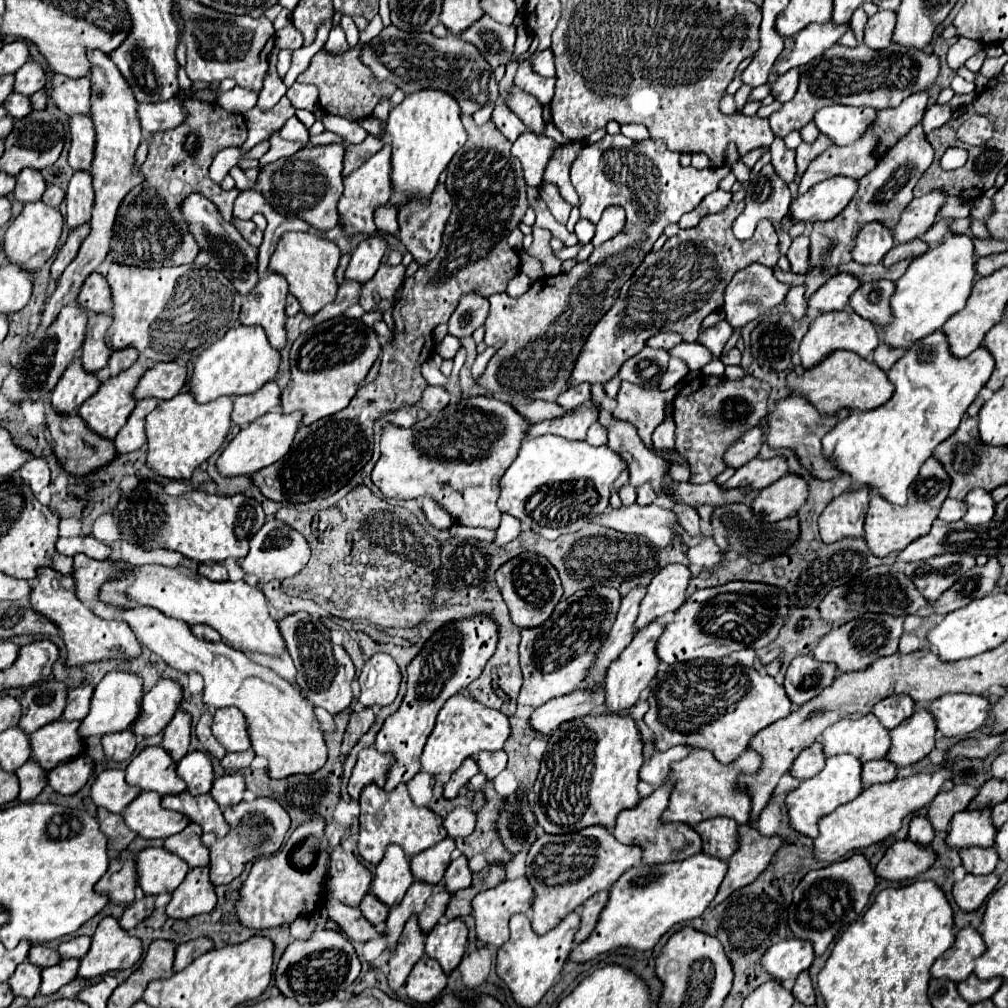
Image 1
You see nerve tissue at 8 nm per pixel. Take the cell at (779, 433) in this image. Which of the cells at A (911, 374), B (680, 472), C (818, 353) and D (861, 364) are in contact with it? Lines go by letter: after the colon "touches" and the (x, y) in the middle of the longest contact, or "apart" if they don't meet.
A: touches (821, 445)
B: apart
C: apart
D: touches (816, 407)

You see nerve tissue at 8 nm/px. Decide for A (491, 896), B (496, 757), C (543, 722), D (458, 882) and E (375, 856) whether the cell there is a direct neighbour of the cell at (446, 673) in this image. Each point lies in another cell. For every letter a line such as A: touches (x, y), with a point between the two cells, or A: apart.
A: apart
B: apart
C: apart
D: apart
E: touches (393, 788)

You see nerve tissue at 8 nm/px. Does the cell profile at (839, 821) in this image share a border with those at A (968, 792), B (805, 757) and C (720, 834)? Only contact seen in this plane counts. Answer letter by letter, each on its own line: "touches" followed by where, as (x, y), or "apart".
A: touches (937, 794)
B: apart
C: apart

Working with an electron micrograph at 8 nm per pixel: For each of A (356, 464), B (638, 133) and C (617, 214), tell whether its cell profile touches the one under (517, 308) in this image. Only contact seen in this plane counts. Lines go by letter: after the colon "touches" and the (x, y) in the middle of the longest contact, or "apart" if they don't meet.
A: touches (496, 293)
B: touches (634, 140)
C: touches (622, 227)

